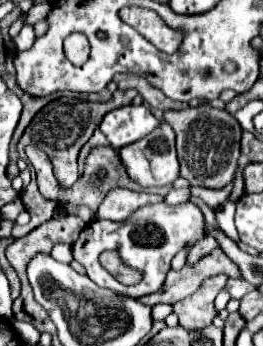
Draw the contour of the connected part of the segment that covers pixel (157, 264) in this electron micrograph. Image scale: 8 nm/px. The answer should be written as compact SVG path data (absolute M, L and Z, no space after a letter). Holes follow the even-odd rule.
M166 202L148 204L138 208L128 216L126 222L112 222L112 220L94 220L90 222L78 236L78 240L72 244L74 260L78 260L86 270L92 282L96 282L102 288L114 290L118 294L126 294L130 298L142 298L146 294L158 292L164 284L164 278L170 270L170 260L178 250L182 250L186 244L194 240L204 238L204 216L200 208L194 202L168 206ZM104 250L116 250L122 258L122 262L134 270L142 272L142 286L122 286L116 282L98 262L100 252Z

